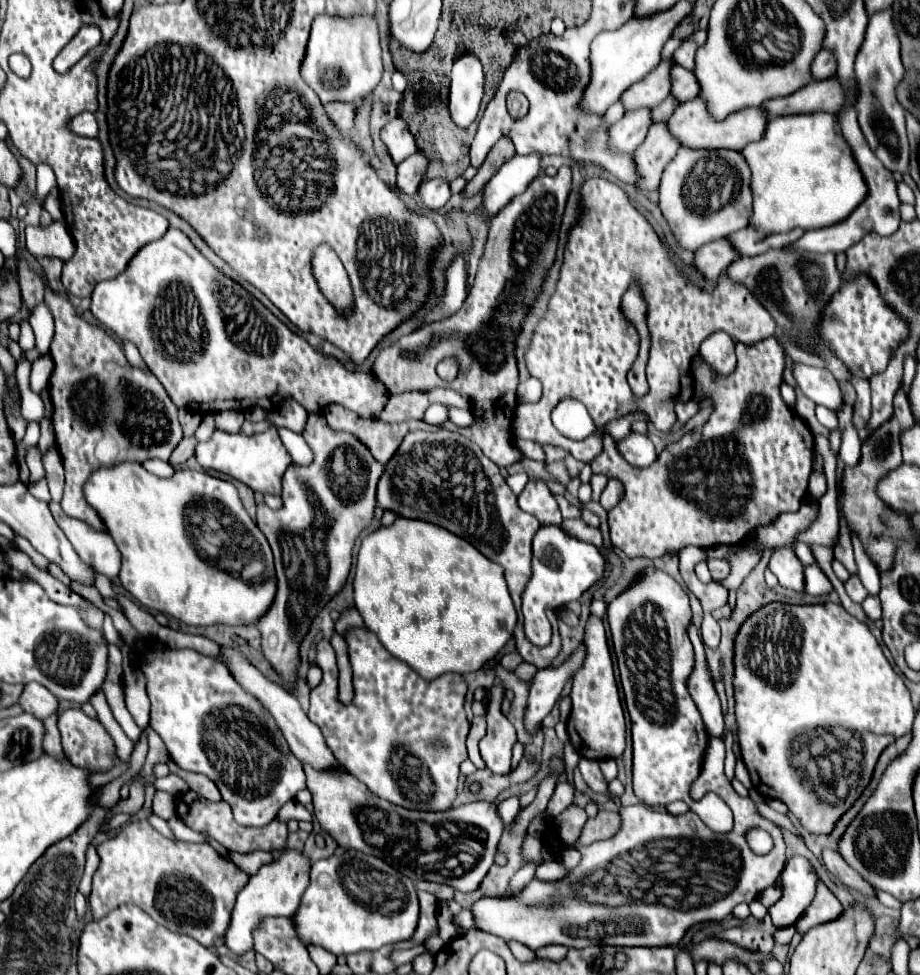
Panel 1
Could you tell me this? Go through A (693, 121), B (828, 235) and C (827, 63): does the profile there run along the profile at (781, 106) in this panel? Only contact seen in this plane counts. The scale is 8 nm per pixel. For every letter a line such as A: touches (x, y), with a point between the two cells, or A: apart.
A: touches (764, 111)
B: touches (842, 106)
C: touches (823, 79)

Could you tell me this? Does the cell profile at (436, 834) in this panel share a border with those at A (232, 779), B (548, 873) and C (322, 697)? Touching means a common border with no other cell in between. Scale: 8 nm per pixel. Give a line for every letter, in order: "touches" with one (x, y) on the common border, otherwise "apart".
A: touches (305, 774)
B: apart
C: touches (388, 800)

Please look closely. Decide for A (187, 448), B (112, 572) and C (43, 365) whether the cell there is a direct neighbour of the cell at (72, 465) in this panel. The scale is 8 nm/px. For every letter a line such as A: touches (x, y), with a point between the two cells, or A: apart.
A: touches (174, 448)
B: touches (80, 520)
C: touches (52, 369)

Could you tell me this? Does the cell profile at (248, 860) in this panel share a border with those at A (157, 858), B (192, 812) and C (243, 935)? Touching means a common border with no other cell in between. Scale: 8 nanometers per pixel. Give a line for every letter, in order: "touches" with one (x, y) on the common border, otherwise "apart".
A: touches (238, 866)
B: touches (251, 851)
C: touches (261, 866)

